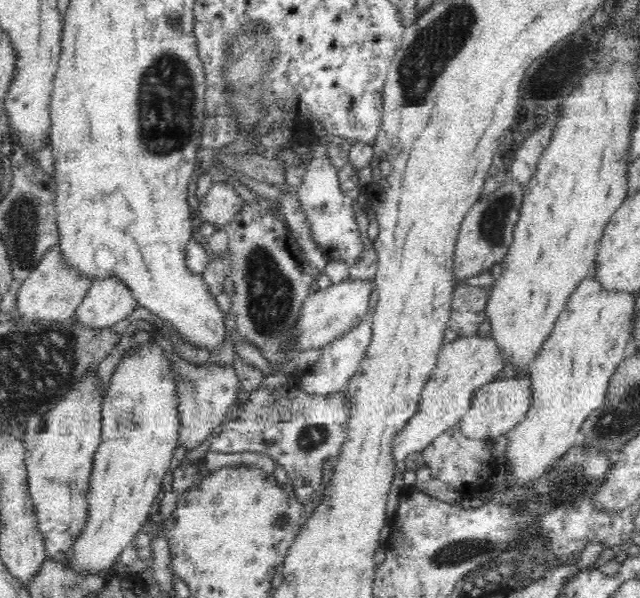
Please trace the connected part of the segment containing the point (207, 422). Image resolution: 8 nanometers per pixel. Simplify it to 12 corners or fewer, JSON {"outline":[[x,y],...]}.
{"outline":[[155,333],[180,378],[179,446],[195,450],[229,420],[232,367],[193,366]]}

